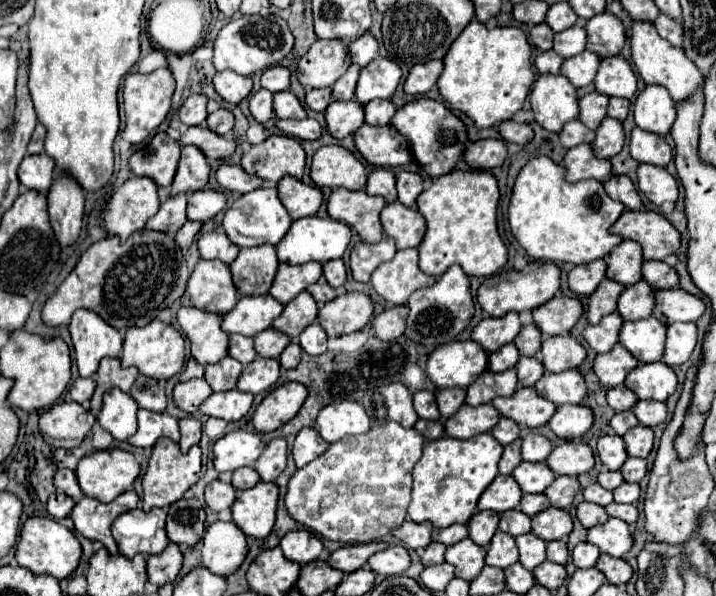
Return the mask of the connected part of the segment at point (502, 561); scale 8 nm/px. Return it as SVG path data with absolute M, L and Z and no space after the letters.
M498 532L488 546L486 564L496 568L508 568L516 562L518 562L518 550L516 550L514 536L508 536L506 532Z

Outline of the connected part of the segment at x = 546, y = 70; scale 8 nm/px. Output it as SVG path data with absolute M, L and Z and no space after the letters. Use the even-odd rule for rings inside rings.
M548 50L548 52L540 52L534 60L536 68L540 74L560 74L560 66L562 66L562 58L554 52L554 50Z

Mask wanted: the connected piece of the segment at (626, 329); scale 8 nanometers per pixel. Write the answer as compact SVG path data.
M654 316L636 322L624 322L620 330L620 344L628 348L628 352L632 352L634 358L642 364L662 360L664 338L666 326Z

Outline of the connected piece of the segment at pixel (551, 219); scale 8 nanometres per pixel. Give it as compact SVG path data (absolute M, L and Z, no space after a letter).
M538 156L532 158L516 178L508 220L512 234L534 260L588 264L608 256L610 250L622 242L620 236L608 232L622 212L624 204L612 200L604 192L602 182L580 180L570 184L566 182L564 166L546 156Z

